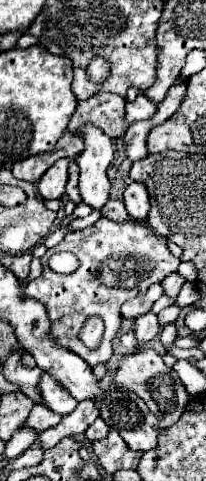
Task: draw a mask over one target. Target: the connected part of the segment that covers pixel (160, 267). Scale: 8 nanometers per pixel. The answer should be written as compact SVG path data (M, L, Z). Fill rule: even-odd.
M101 217L95 225L83 231L67 233L59 245L47 249L47 253L41 257L41 263L43 263L41 277L23 283L23 295L37 299L45 305L47 315L51 319L51 329L49 329L51 337L57 341L67 341L61 343L61 347L71 349L81 359L85 359L91 367L95 367L107 363L109 357L113 355L111 341L121 325L121 313L119 313L121 303L145 293L149 285L161 283L169 273L177 271L181 261L167 249L165 239L153 235L153 231L147 225L139 225L131 219L117 223ZM59 251L71 251L77 255L79 259L77 271L69 275L59 275L49 269L47 259ZM93 315L105 321L105 333L101 345L95 351L87 353L87 347L77 341L79 341L79 331L85 325L87 317Z

